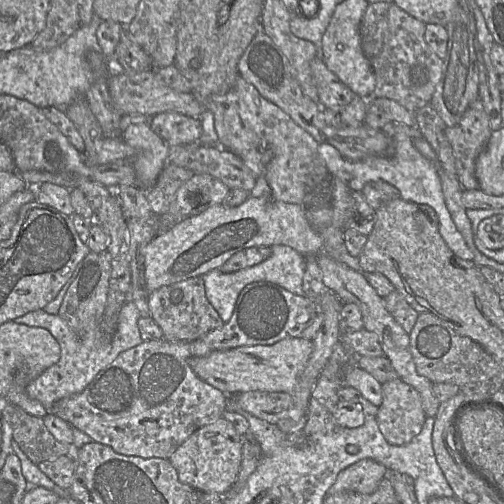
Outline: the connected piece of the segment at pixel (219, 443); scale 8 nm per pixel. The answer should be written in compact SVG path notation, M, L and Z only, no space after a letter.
M219 417L192 433L168 459L182 483L204 492L224 495L237 480L242 461L242 436L230 421Z

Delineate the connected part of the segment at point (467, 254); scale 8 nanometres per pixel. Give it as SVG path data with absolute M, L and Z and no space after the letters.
M392 123L385 131L391 136L394 144L394 154L390 157L369 156L360 161L352 161L344 158L334 146L327 143L320 143L318 151L332 177L347 182L352 191L361 192L364 185L371 181L385 181L399 191L401 199L430 206L438 217L439 233L450 250L459 258L473 261L474 255L458 231L446 207L436 165L425 158L413 145L414 138L420 135L417 127Z

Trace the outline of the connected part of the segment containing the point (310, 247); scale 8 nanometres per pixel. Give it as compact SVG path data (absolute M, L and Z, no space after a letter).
M271 191L268 197L249 196L239 206L218 204L178 222L168 230L160 231L143 249L145 286L151 293L163 286L219 269L241 250L254 246L285 245L305 257L304 294L312 300L319 300L326 289L317 262L323 242L320 233L309 223L301 205L277 201L271 197Z

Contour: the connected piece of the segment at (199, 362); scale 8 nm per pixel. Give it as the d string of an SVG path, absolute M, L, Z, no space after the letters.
M297 336L270 345L212 351L206 356L191 357L189 365L198 377L226 395L256 390L291 393L312 351L313 341Z

